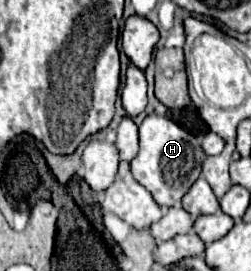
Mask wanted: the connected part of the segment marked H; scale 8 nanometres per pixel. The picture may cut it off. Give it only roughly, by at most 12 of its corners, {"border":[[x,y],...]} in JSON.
{"border":[[152,113],[140,125],[134,179],[174,207],[200,177],[194,135]]}

